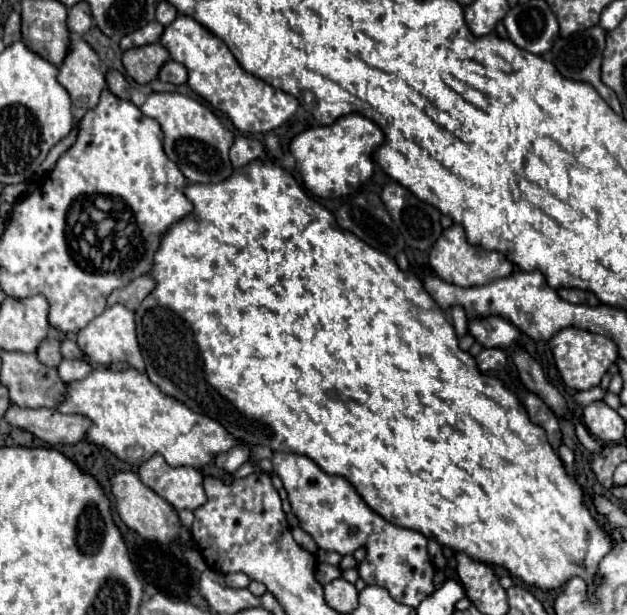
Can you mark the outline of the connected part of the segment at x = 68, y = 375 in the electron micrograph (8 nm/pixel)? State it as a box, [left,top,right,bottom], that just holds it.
[57,360,91,384]

